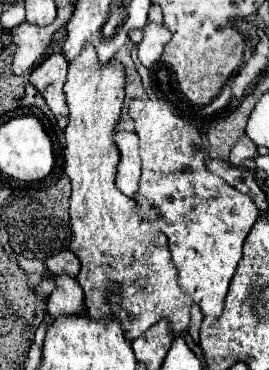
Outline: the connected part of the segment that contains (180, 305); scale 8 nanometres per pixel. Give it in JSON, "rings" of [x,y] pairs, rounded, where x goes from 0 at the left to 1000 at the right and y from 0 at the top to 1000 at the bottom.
{"rings":[[[323,122],[309,143],[257,176],[249,219],[242,219],[242,262],[257,289],[257,332],[242,343],[242,468],[264,484],[264,554],[257,554],[257,586],[264,586],[264,624],[271,646],[257,657],[257,673],[294,695],[301,732],[279,749],[286,765],[316,786],[316,824],[323,851],[346,862],[398,862],[413,868],[428,846],[413,841],[413,819],[450,824],[480,846],[480,878],[465,884],[465,916],[502,922],[517,905],[532,905],[561,878],[576,878],[599,862],[636,868],[643,911],[665,911],[703,884],[703,835],[717,824],[710,803],[665,776],[658,765],[658,727],[636,711],[621,646],[606,630],[591,630],[569,608],[546,597],[524,597],[502,576],[502,543],[457,527],[428,505],[428,457],[442,446],[442,408],[420,386],[420,354],[442,332],[457,262],[465,262],[465,203],[457,181],[435,165],[413,165],[398,176],[368,176],[368,159],[353,154],[353,132]]]}

